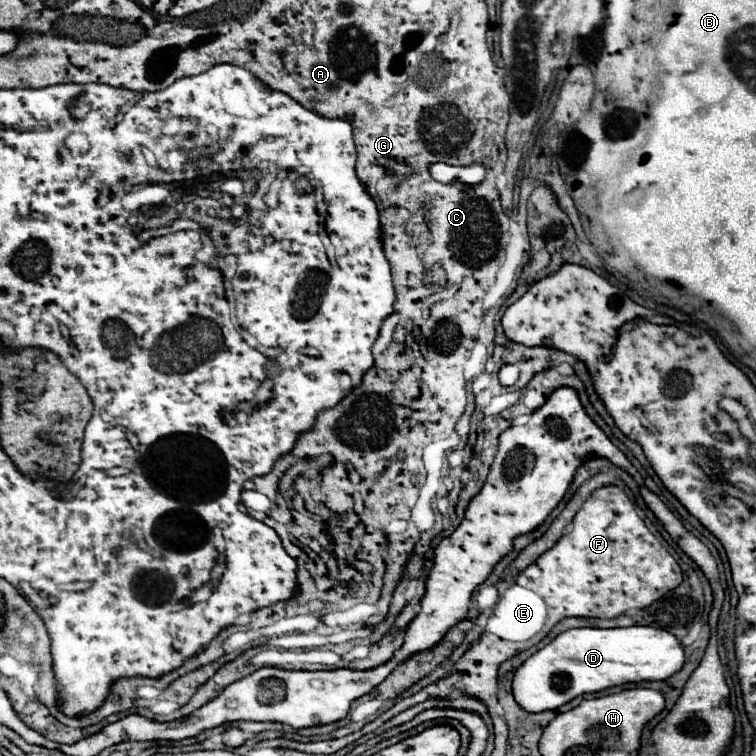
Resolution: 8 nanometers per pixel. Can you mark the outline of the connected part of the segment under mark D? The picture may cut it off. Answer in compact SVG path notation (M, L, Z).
M654 626L626 628L570 628L542 650L534 652L514 674L512 694L526 712L556 710L576 696L600 692L628 682L666 680L684 664L680 640Z

